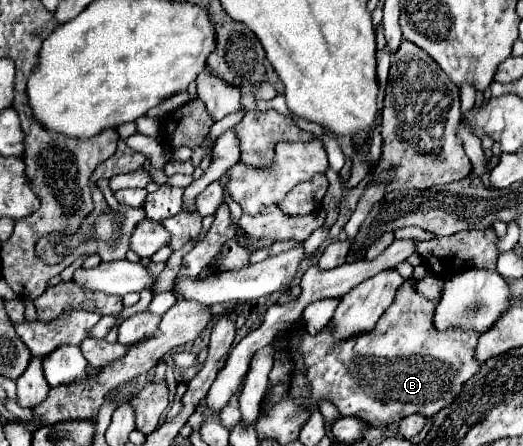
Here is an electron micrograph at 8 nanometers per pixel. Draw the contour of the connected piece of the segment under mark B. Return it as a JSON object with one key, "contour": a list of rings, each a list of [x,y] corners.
{"contour":[[[407,279],[397,295],[391,307],[385,311],[385,315],[379,319],[377,327],[369,335],[359,335],[357,339],[347,339],[345,343],[337,343],[331,335],[331,327],[323,329],[317,335],[301,333],[301,335],[287,335],[287,345],[297,343],[299,351],[303,353],[305,363],[305,375],[311,385],[311,399],[317,403],[319,399],[329,399],[341,415],[345,417],[357,417],[363,419],[371,427],[383,427],[401,421],[403,417],[411,413],[419,413],[427,419],[431,419],[437,411],[453,403],[457,399],[463,383],[473,377],[481,365],[475,363],[473,349],[477,345],[477,335],[467,331],[437,331],[433,327],[433,311],[435,303],[425,299],[415,291],[415,281]]]}

